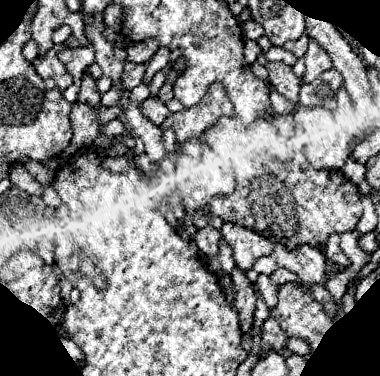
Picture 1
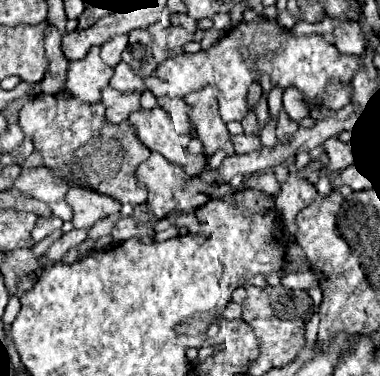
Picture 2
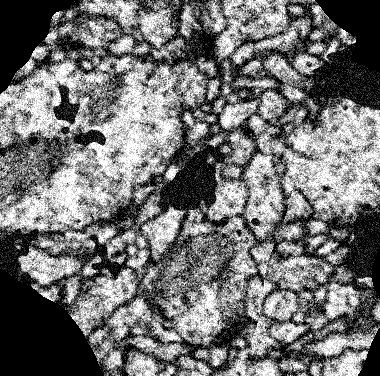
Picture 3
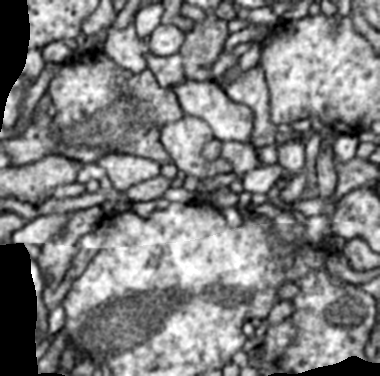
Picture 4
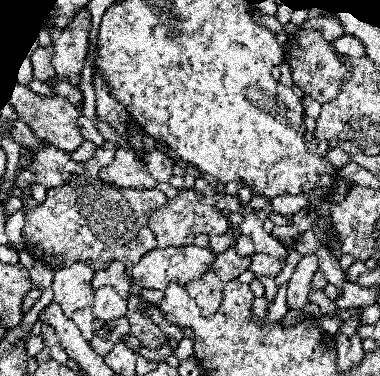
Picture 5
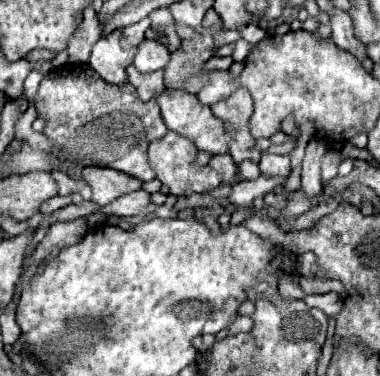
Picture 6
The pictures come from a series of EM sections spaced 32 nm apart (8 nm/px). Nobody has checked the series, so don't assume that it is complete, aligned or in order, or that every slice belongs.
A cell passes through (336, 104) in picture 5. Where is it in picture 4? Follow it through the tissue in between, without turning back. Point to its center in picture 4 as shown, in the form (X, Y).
(334, 318)

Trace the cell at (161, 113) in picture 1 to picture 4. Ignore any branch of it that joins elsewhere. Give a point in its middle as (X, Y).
(291, 156)

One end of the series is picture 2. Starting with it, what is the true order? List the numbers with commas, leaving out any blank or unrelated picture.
2, 1, 5, 6, 3, 4

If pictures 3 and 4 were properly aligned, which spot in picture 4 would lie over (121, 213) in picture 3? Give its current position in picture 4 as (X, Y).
(116, 214)

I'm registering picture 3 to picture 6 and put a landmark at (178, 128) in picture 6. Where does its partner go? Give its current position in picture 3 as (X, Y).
(248, 207)

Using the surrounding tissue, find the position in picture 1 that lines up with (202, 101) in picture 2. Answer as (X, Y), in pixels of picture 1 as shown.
(216, 105)

